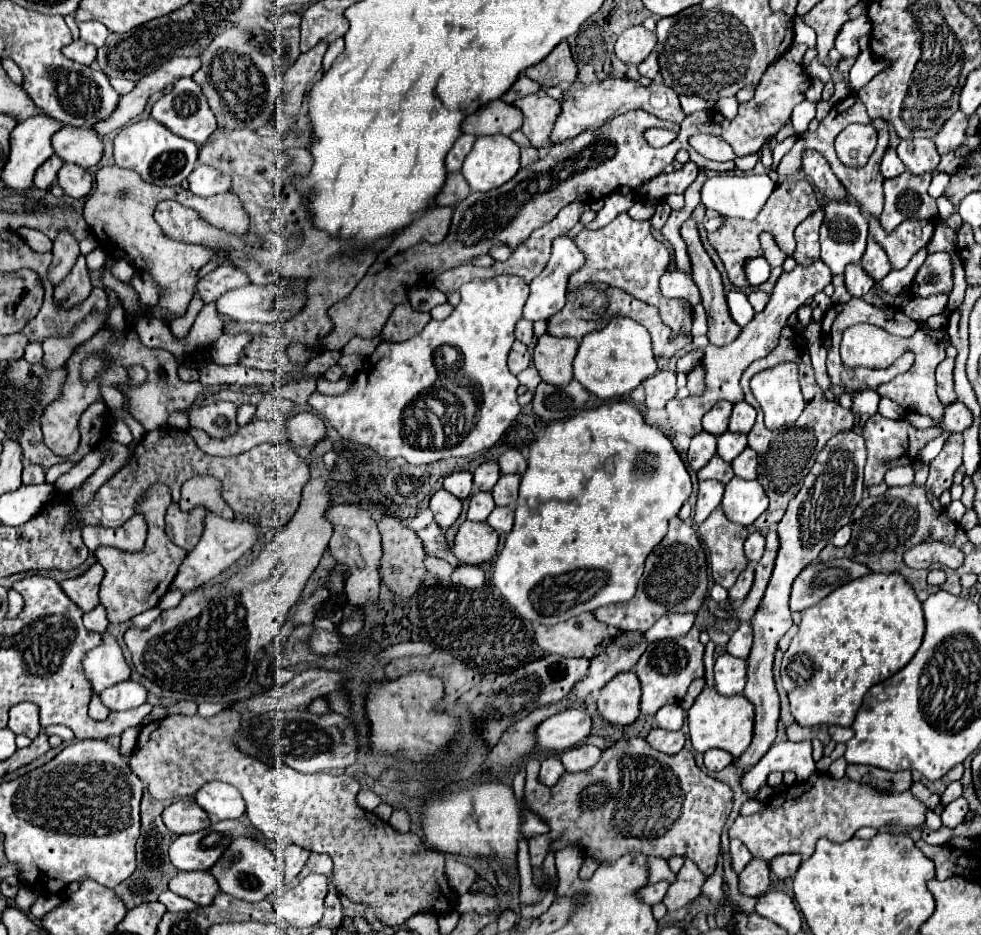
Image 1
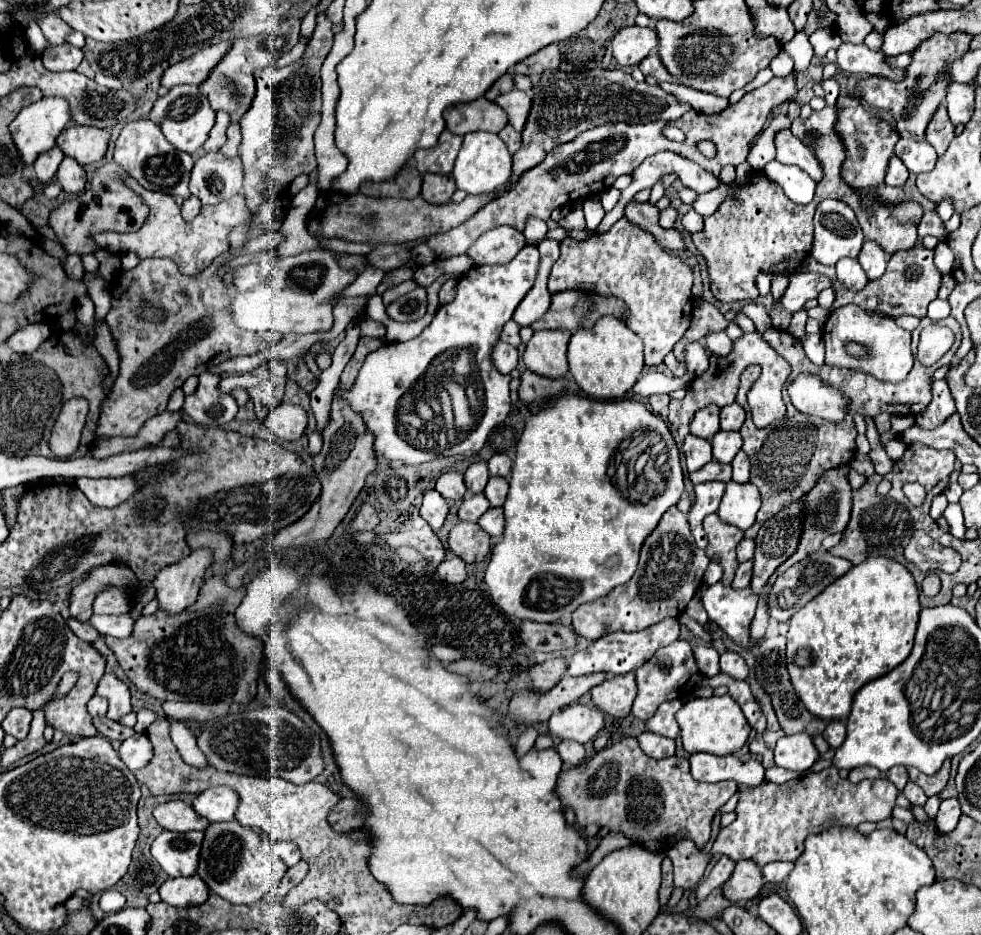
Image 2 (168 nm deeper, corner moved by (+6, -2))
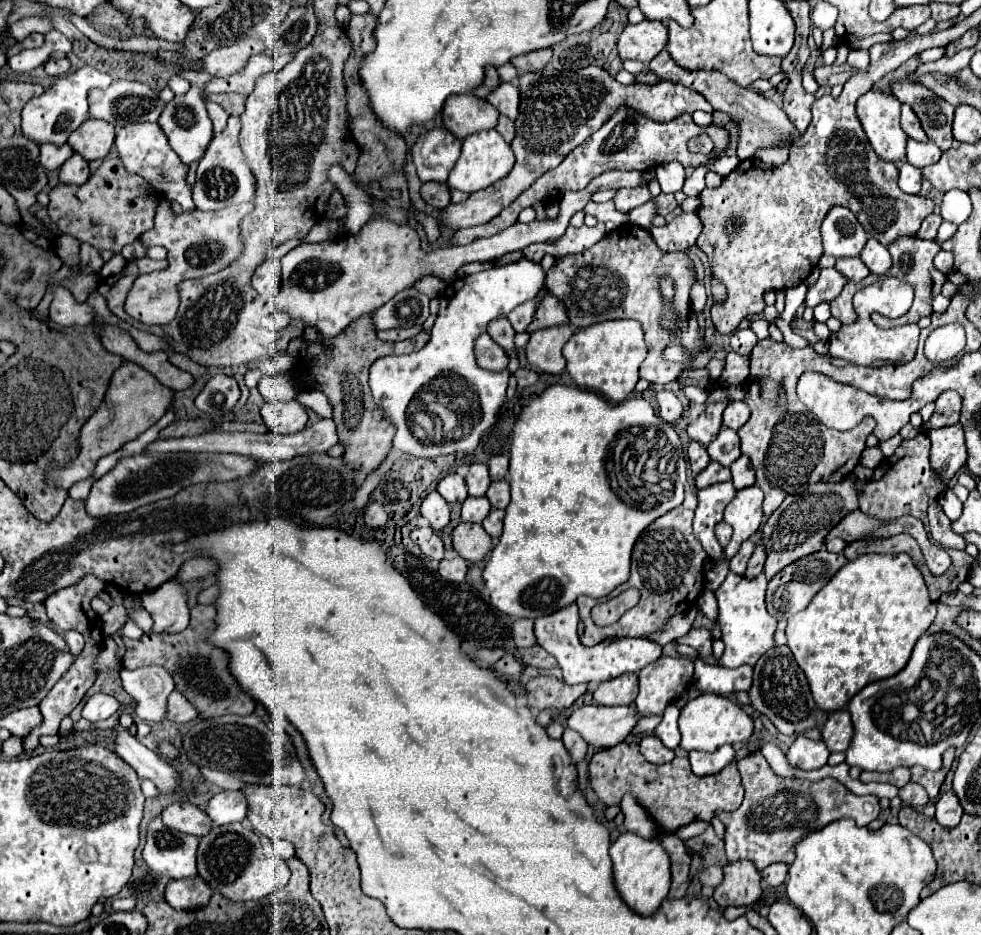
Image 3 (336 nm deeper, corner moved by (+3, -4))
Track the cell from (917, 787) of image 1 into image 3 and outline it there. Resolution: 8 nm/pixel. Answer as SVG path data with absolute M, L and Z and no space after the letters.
M908 782L902 790L898 790L898 796L902 800L902 804L908 804L908 806L926 806L928 804L928 794L922 786L914 784L914 782Z

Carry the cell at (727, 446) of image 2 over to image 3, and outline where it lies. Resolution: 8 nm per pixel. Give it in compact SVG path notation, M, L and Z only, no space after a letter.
M722 428L718 436L708 444L708 454L712 460L720 462L722 466L730 466L742 452L740 452L740 440L738 434L730 428Z

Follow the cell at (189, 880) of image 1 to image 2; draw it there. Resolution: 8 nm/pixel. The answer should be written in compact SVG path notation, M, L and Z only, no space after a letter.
M199 876L189 878L167 878L159 888L163 902L171 906L201 906L207 900L209 888L201 882Z

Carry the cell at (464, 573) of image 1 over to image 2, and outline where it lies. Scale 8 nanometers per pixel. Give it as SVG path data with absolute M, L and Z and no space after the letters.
M447 558L439 564L437 574L449 584L461 584L467 578L467 564L461 558Z

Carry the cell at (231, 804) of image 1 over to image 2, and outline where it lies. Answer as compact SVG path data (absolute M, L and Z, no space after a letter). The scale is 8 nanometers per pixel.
M227 786L207 788L205 792L197 794L197 798L193 800L195 812L207 818L209 822L233 820L237 804L239 804L239 796Z

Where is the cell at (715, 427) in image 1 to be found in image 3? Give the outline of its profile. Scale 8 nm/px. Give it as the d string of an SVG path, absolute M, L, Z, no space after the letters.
M728 402L708 404L706 410L694 422L688 424L688 436L692 440L708 446L722 428L722 412L726 406L728 406Z

